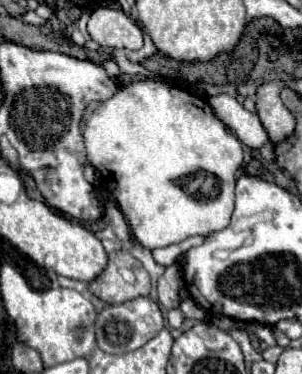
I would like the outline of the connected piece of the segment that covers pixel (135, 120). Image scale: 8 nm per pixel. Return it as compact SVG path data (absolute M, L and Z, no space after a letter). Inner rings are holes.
M155 79L125 85L123 89L119 89L117 95L103 101L87 119L85 145L87 145L89 163L99 171L101 181L113 193L113 197L119 203L119 209L127 217L127 223L131 225L131 233L145 249L153 251L157 247L181 243L191 235L205 237L229 225L235 203L235 175L243 161L243 149L239 139L215 117L207 101ZM197 171L207 171L219 179L217 197L207 201L195 201L193 197L183 197L183 187L179 187L179 177L193 175Z

